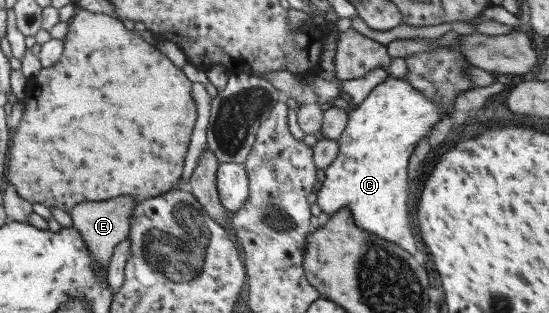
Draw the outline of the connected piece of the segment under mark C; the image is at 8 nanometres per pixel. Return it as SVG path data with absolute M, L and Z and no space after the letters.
M389 76L384 82L375 86L370 94L355 108L351 108L349 112L349 119L347 120L346 129L343 130L342 135L338 142L338 157L334 159L334 162L326 168L325 174L326 177L322 182L319 183L317 190L312 196L312 200L320 206L323 212L328 213L330 216L334 214L336 211L340 211L341 208L347 208L348 211L351 212L354 217L356 226L363 228L364 231L371 232L372 235L376 235L382 237L386 241L390 241L391 243L398 244L398 246L402 246L404 250L408 250L410 254L418 254L418 242L416 242L416 236L412 234L412 226L410 226L410 216L408 216L408 189L410 188L410 184L408 184L408 164L410 155L414 153L414 147L422 141L422 139L428 139L430 137L430 133L432 132L432 127L436 126L441 120L444 118L448 118L454 109L445 109L444 107L439 107L435 104L432 99L427 99L426 95L419 93L418 89L415 89L411 86L411 84L404 78L394 78Z

